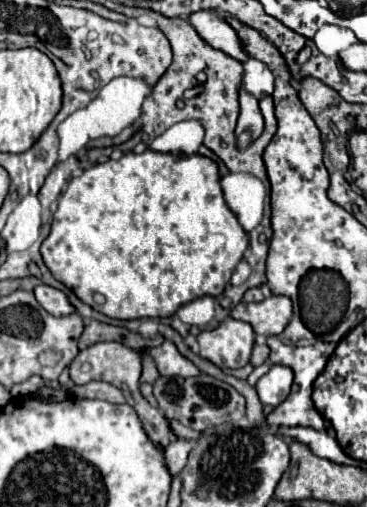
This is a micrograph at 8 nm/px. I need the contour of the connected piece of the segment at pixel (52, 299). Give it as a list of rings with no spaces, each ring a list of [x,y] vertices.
[[[41,284],[41,286],[37,286],[33,292],[35,292],[37,302],[39,302],[49,314],[53,314],[53,316],[67,316],[67,314],[75,312],[75,308],[71,306],[69,298],[67,298],[61,290],[55,290],[55,288],[51,288],[51,286]]]

